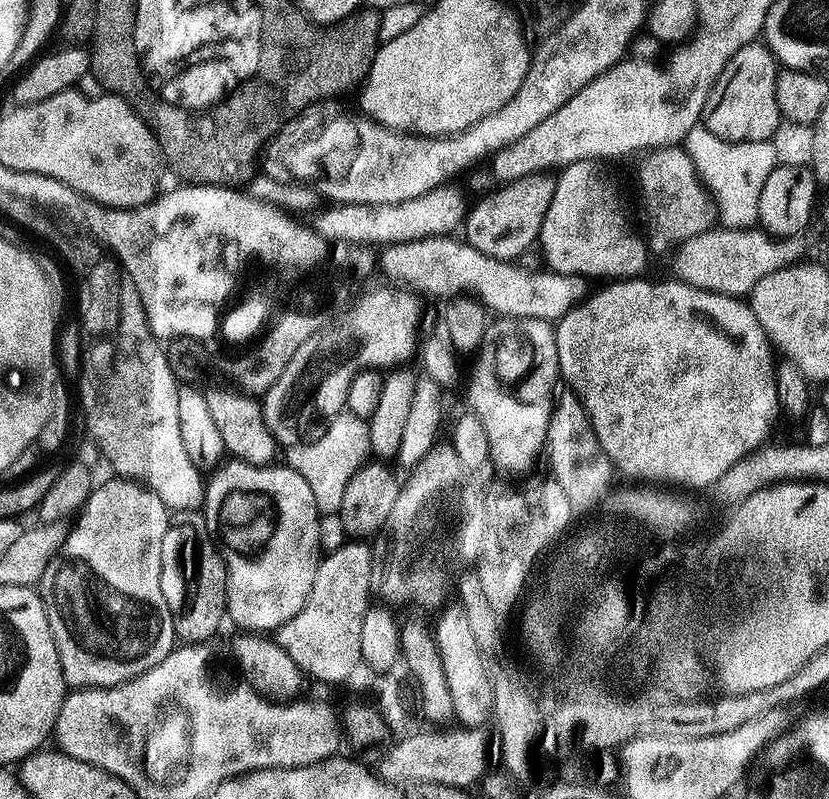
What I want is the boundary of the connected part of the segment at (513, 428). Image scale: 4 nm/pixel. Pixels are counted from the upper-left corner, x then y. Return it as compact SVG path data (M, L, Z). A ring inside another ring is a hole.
M530 320L530 331L535 339L536 365L534 375L531 376L530 388L522 392L513 391L511 388L501 384L495 377L496 368L491 362L485 363L484 372L476 372L472 376L472 392L476 395L476 401L470 404L471 411L486 426L486 438L490 438L490 460L497 464L504 472L513 472L520 476L528 472L536 464L536 459L541 459L546 448L548 438L548 423L552 418L554 397L557 395L558 387L562 377L560 374L560 363L558 362L558 346L556 345L556 329L549 321Z

